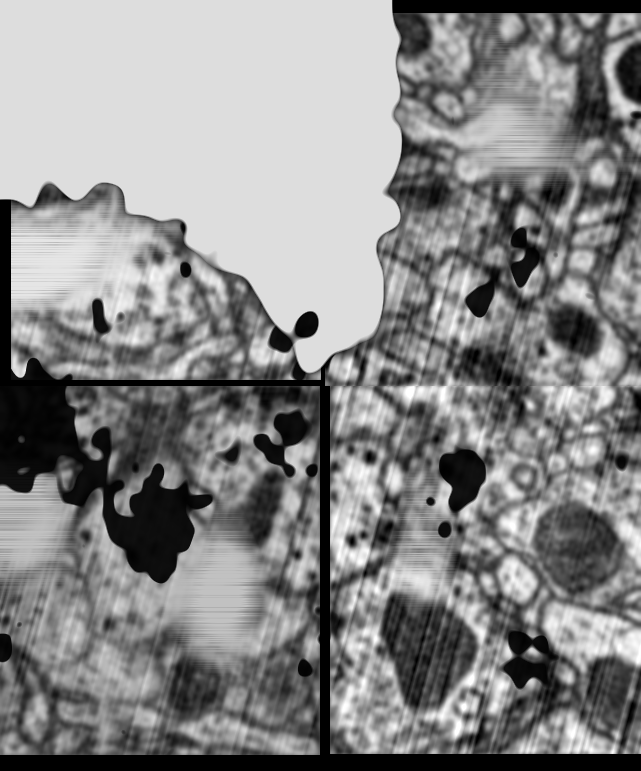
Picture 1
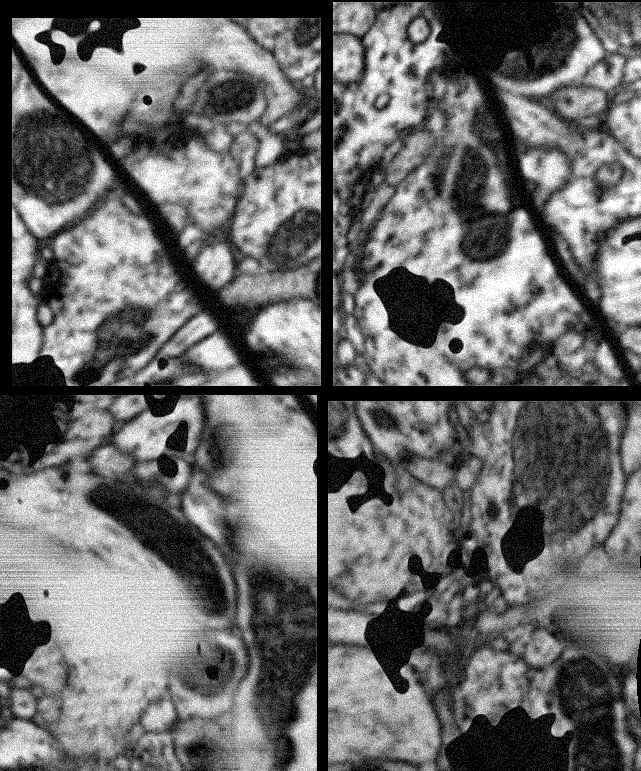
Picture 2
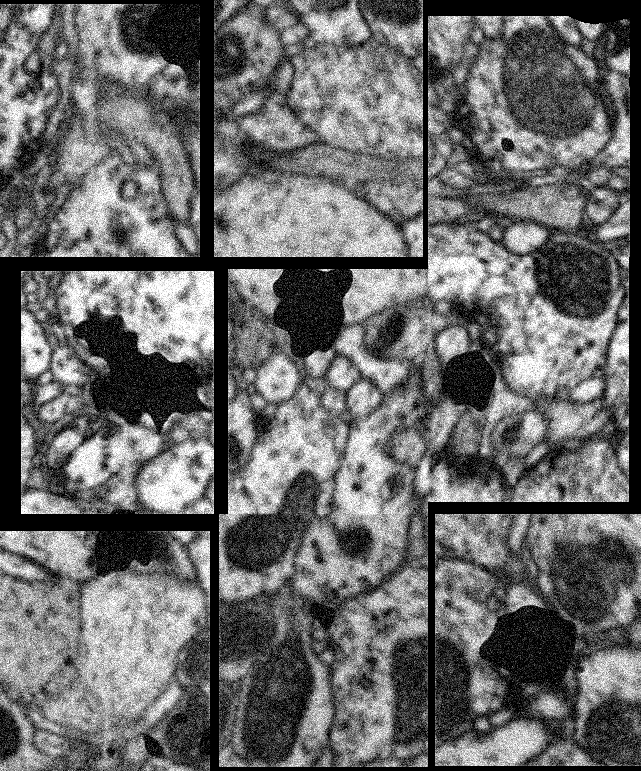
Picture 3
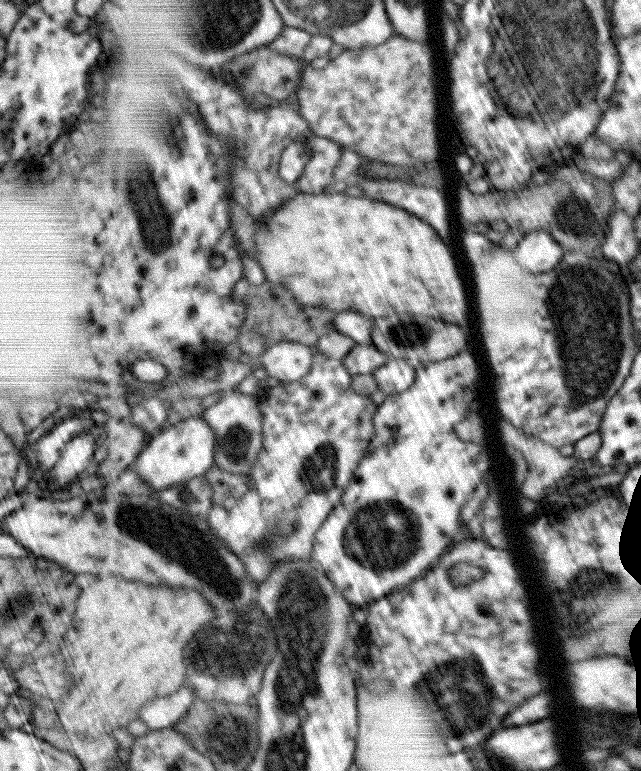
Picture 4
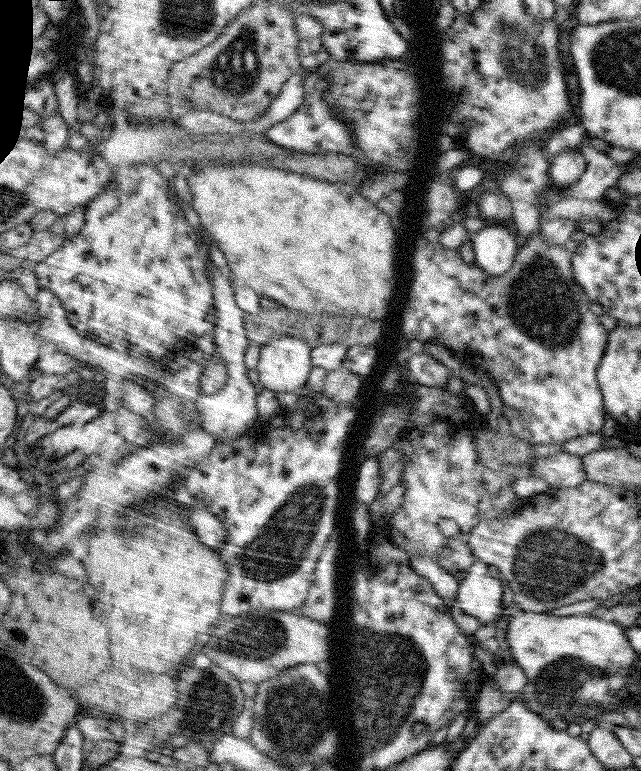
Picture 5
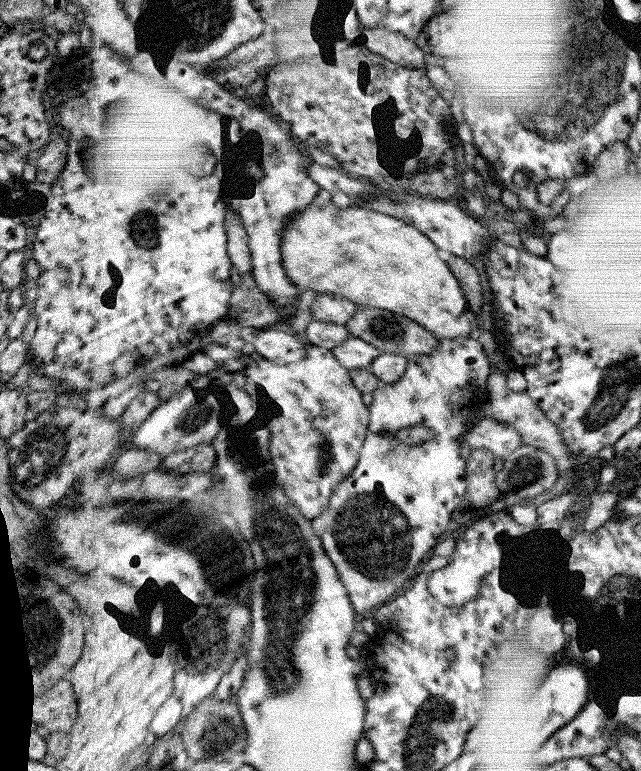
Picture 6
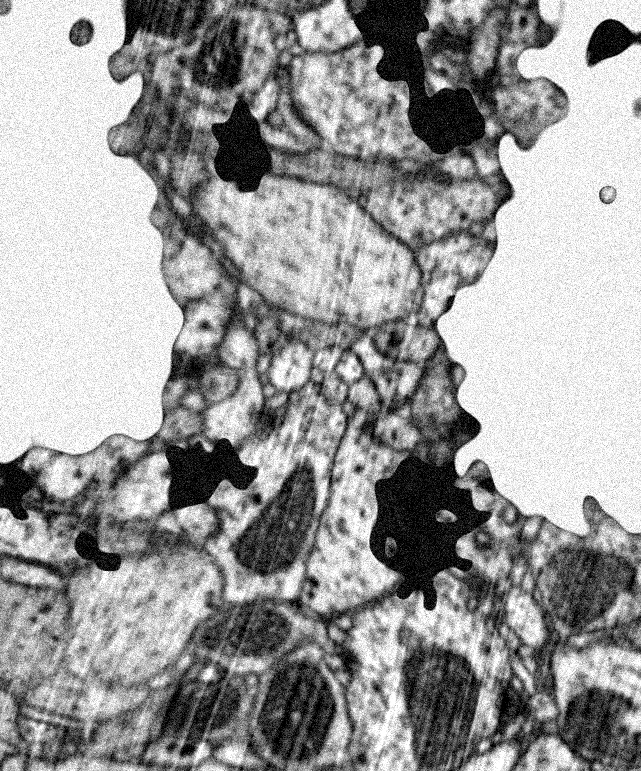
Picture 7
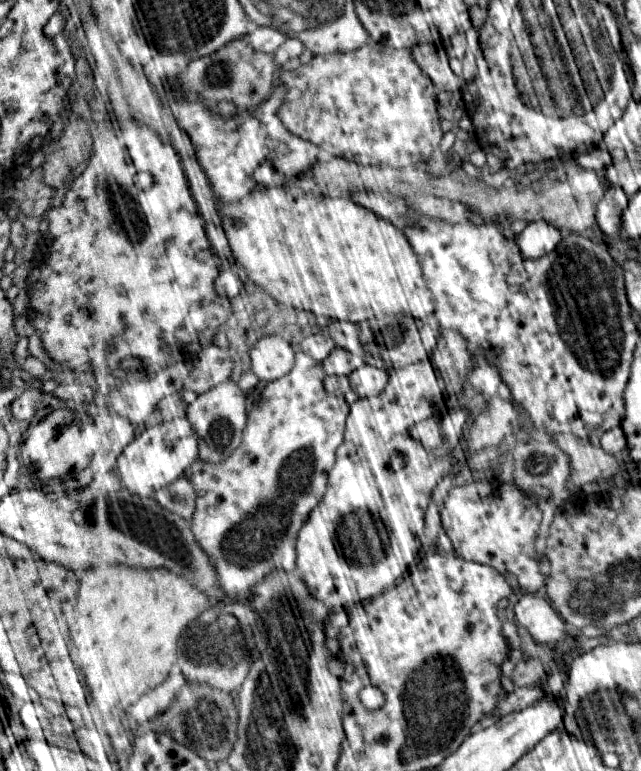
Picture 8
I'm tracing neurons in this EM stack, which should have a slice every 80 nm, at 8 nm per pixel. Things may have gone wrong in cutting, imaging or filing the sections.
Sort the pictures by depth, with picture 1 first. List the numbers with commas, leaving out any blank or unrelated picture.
1, 5, 7, 3, 8, 4, 2, 6

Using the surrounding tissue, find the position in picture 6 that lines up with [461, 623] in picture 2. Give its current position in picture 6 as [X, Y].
[469, 205]

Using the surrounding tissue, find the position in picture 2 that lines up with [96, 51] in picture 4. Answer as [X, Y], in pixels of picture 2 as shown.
[445, 57]

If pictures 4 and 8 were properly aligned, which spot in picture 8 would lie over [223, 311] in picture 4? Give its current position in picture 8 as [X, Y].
[212, 305]

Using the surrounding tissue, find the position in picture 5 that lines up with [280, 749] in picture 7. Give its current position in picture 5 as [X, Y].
[274, 759]

